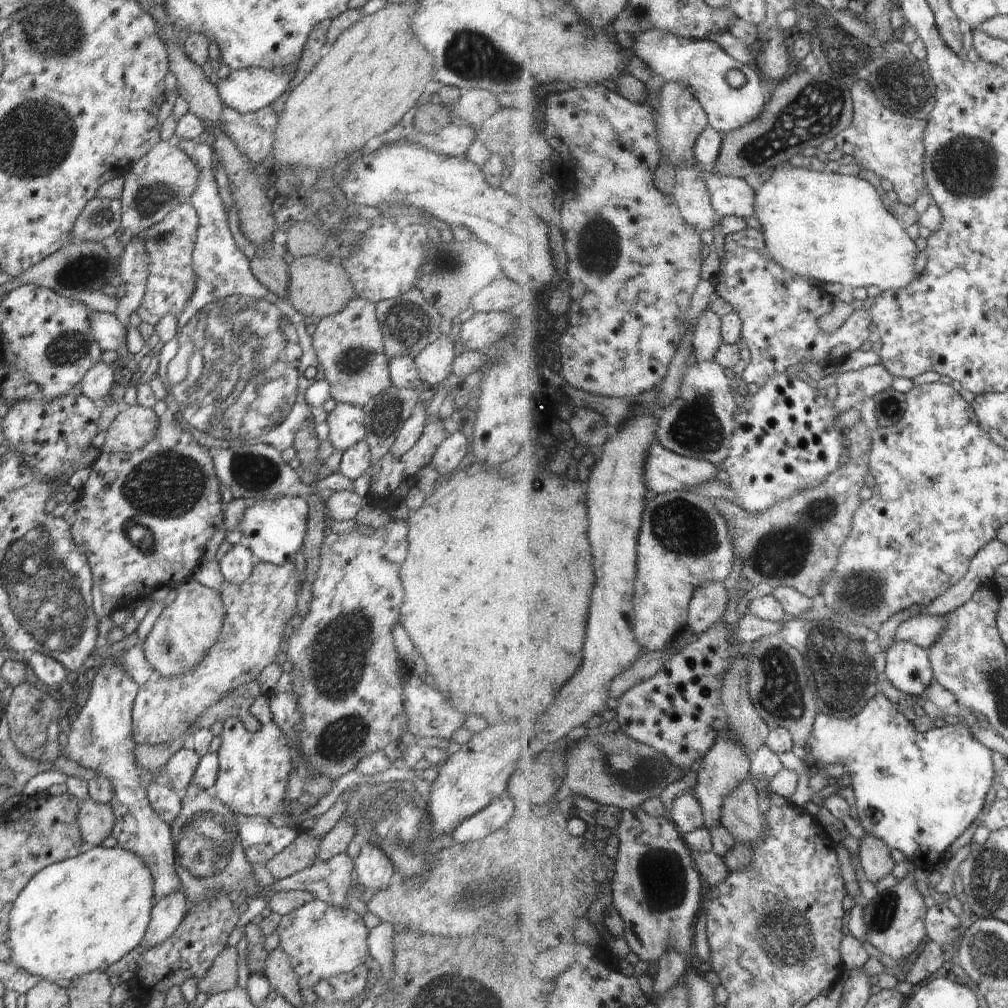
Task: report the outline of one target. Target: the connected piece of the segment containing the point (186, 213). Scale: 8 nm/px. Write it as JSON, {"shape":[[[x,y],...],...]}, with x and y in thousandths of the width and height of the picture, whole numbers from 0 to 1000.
{"shape":[[[188,200],[176,204],[157,222],[142,228],[137,236],[143,241],[148,254],[148,273],[140,303],[135,310],[140,319],[154,322],[166,312],[177,313],[191,291],[193,272],[190,268],[190,251],[195,235],[197,214]]]}

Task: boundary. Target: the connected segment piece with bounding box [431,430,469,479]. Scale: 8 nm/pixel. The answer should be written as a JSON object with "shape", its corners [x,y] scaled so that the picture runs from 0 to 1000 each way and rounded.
{"shape":[[[457,429],[445,431],[433,445],[428,460],[432,463],[436,474],[441,475],[446,469],[453,467],[458,454],[464,448],[464,436]]]}

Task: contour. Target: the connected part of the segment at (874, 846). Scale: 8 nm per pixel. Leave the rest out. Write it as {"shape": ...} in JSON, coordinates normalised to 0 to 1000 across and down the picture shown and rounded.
{"shape":[[[861,826],[853,835],[853,849],[858,872],[865,875],[879,871],[887,863],[889,853],[885,849],[884,839],[872,829]]]}

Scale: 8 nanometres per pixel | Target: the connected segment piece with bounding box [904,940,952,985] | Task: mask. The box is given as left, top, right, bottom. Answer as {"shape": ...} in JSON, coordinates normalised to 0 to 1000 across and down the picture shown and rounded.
{"shape":[[[922,933],[910,953],[906,956],[899,970],[905,977],[917,974],[919,970],[927,968],[935,959],[944,959],[938,956],[938,948],[937,948],[936,938],[929,934]]]}

